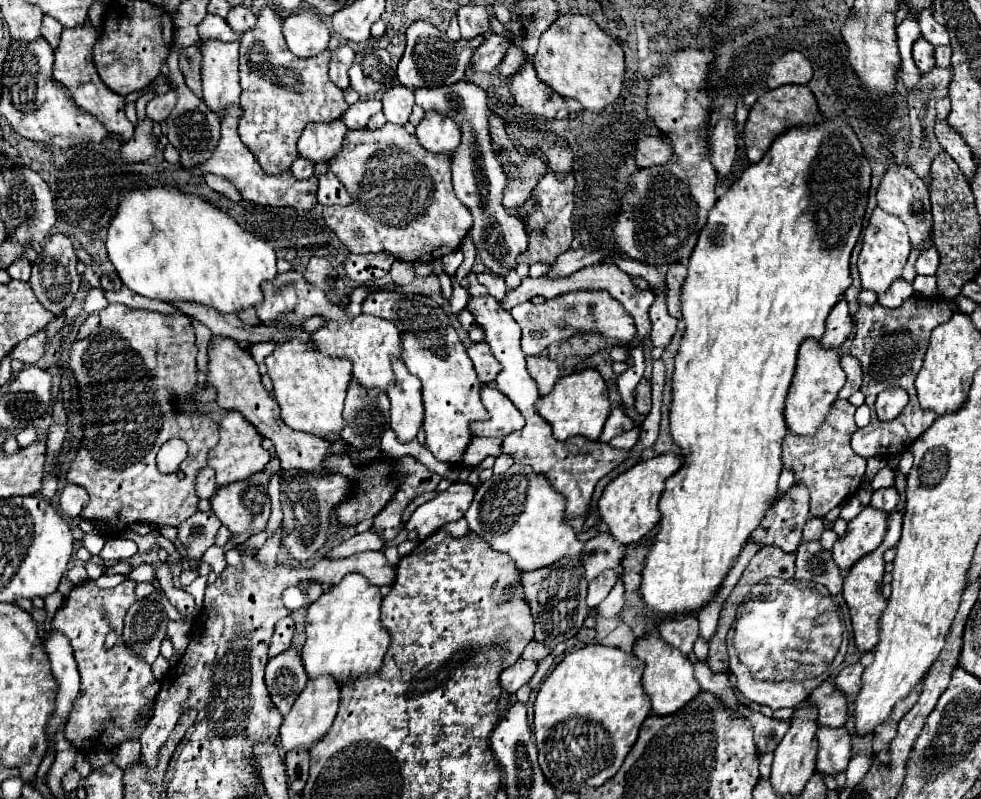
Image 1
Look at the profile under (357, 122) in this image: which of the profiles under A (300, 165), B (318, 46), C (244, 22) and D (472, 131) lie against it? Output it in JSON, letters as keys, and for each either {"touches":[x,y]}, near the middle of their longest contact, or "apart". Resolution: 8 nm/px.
{"A":"apart","B":"apart","C":"apart","D":"apart"}

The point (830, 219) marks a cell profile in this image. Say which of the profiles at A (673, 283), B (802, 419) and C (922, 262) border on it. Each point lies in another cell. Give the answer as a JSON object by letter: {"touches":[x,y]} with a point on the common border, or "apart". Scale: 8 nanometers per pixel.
{"A":{"touches":[679,291]},"B":{"touches":[791,381]},"C":"apart"}

